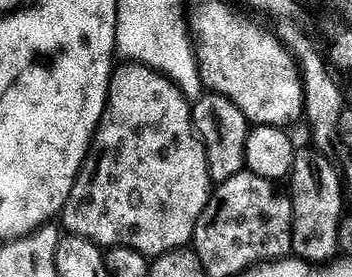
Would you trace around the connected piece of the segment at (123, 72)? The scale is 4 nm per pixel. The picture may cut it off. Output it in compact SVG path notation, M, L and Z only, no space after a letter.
M138 62L119 65L110 76L106 111L94 136L93 147L60 215L64 230L66 225L65 233L86 238L103 248L123 246L153 260L193 243L196 224L210 203L211 193L208 156L194 129L191 103L181 88L165 75Z

